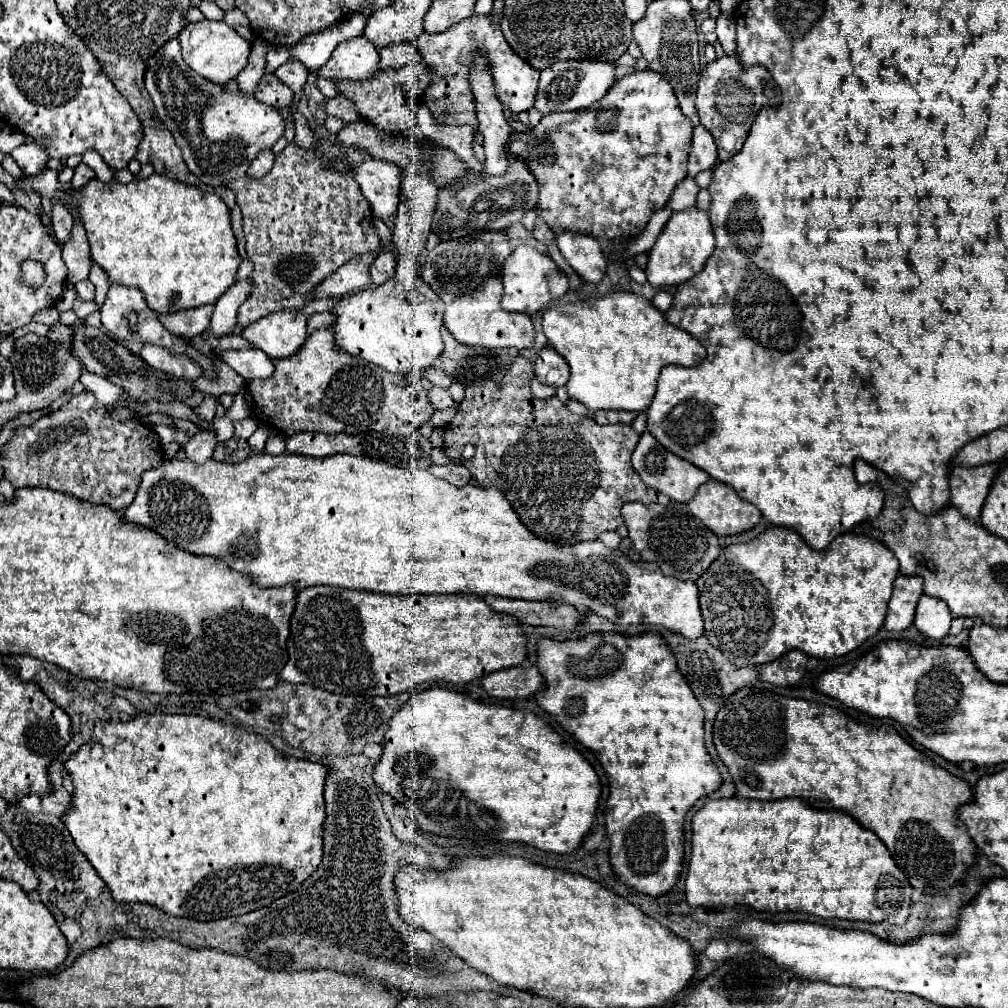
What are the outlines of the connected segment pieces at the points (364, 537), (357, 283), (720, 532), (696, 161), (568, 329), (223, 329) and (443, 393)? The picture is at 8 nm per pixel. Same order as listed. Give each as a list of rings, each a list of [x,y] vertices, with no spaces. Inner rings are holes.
[[[254,454],[246,458],[244,462],[226,464],[210,458],[206,464],[194,464],[192,460],[166,460],[162,466],[148,470],[142,474],[142,484],[138,488],[138,494],[134,502],[124,510],[124,520],[146,526],[160,534],[162,538],[170,540],[172,544],[180,546],[186,552],[198,554],[198,556],[220,556],[230,568],[240,570],[248,576],[252,576],[252,582],[270,588],[270,586],[284,586],[286,582],[296,582],[298,590],[304,590],[308,586],[316,584],[328,584],[328,586],[340,586],[340,588],[352,588],[352,590],[368,590],[368,592],[382,592],[382,594],[478,594],[478,596],[502,596],[502,598],[518,598],[518,600],[530,600],[530,602],[568,602],[578,612],[580,608],[586,612],[594,612],[598,616],[608,618],[614,624],[628,626],[628,624],[652,624],[662,626],[670,632],[682,634],[688,640],[696,640],[704,634],[704,618],[700,614],[698,604],[698,586],[694,582],[682,582],[672,576],[664,576],[656,564],[636,564],[628,560],[620,550],[606,548],[600,540],[594,542],[582,542],[574,546],[560,546],[552,544],[548,540],[536,538],[522,522],[516,518],[516,512],[512,510],[512,504],[504,498],[496,486],[472,486],[466,484],[462,488],[450,486],[448,482],[434,478],[430,472],[420,470],[416,466],[402,470],[396,466],[390,466],[380,460],[372,460],[366,456],[348,456],[348,454],[336,454],[328,458],[312,458],[304,454]]]
[[[380,252],[360,254],[352,258],[348,264],[340,266],[330,278],[326,278],[314,292],[316,298],[330,298],[330,296],[344,296],[350,292],[360,292],[370,288],[370,264]]]
[[[718,480],[704,482],[688,502],[688,508],[716,536],[730,536],[750,530],[762,520],[762,514],[754,504],[742,500],[732,486]]]
[[[696,126],[692,134],[692,154],[688,160],[688,176],[696,176],[702,170],[712,168],[718,162],[718,152],[716,152],[716,142],[704,126]]]
[[[612,292],[604,298],[590,298],[578,304],[554,304],[544,312],[544,334],[548,342],[566,358],[570,380],[568,396],[590,410],[628,410],[642,412],[650,406],[658,374],[668,364],[698,366],[706,358],[704,346],[688,332],[666,322],[662,312],[644,296],[632,292]]]
[[[240,280],[236,282],[214,306],[214,314],[212,314],[212,322],[210,322],[210,330],[214,336],[224,336],[230,334],[234,324],[236,324],[236,310],[238,306],[248,300],[248,294],[252,294],[254,286],[252,280]]]
[[[434,386],[434,388],[428,392],[428,398],[430,398],[430,402],[432,402],[432,406],[434,406],[436,410],[444,410],[444,408],[450,408],[450,406],[454,404],[450,392],[448,392],[446,388],[442,388],[442,386]]]

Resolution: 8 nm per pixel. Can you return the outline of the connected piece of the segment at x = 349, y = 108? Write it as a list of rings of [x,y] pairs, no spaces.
[[[340,96],[326,100],[324,102],[324,112],[326,112],[326,116],[340,118],[342,122],[348,122],[348,124],[360,120],[360,114],[358,114],[356,106],[350,100],[346,102],[346,98],[340,98]]]

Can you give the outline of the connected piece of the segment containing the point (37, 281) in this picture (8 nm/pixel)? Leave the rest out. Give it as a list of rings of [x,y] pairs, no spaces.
[[[24,262],[22,264],[22,282],[28,286],[40,286],[44,282],[44,270],[40,266],[40,262]]]

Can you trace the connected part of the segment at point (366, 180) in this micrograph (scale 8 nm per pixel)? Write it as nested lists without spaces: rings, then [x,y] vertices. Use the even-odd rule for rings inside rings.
[[[366,158],[352,168],[352,176],[370,202],[374,216],[386,220],[396,214],[400,202],[400,168],[386,160]]]

